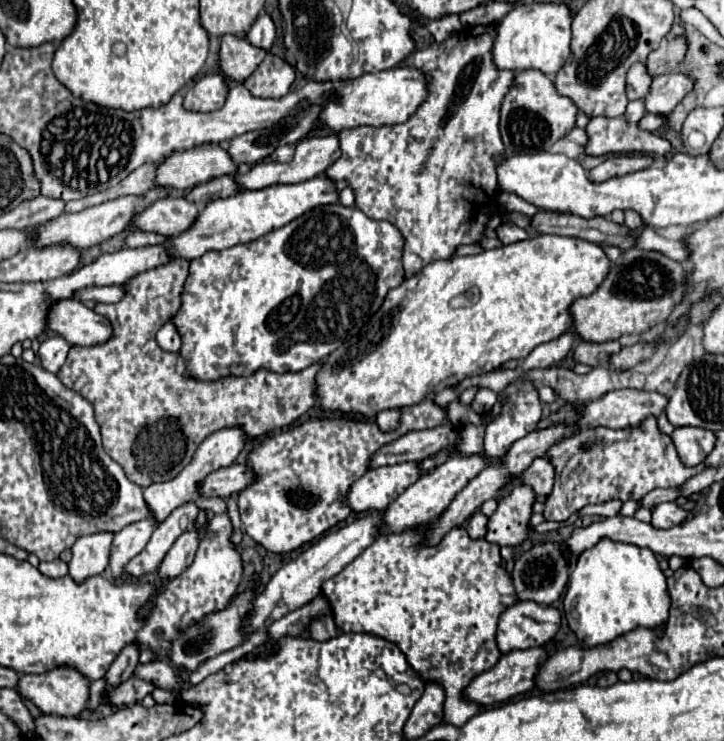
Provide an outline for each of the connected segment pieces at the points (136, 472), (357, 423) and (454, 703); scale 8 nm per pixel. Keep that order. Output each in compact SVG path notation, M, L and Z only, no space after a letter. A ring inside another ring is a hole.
M172 259L168 265L156 267L130 279L126 287L126 297L116 305L96 305L94 311L108 317L114 327L114 339L94 347L72 347L66 363L58 371L58 379L68 387L78 391L94 405L96 421L102 433L104 451L124 469L126 477L144 487L154 481L174 479L196 453L198 445L210 437L210 433L224 427L242 427L248 431L248 441L260 439L274 429L290 427L314 405L314 375L320 363L298 371L298 373L272 373L260 369L248 377L222 377L218 381L198 381L186 373L186 361L180 353L170 353L160 349L156 343L158 329L178 313L182 303L182 289L188 277L188 261Z
M426 399L424 403L408 409L400 409L400 413L402 413L402 423L396 431L390 433L382 433L376 423L370 423L366 419L342 417L342 419L312 419L280 435L266 437L248 455L248 465L256 471L258 479L254 485L246 487L238 495L238 511L240 511L244 531L270 553L290 553L300 549L304 543L310 543L312 539L320 537L322 533L336 527L338 523L342 523L350 515L350 509L346 505L346 493L350 485L366 473L370 455L376 449L404 435L406 431L432 429L446 421L446 411L434 405L432 399Z
M464 527L452 529L436 547L420 547L420 529L404 531L400 535L380 535L376 541L346 565L338 575L322 585L322 593L328 599L334 621L344 633L374 633L394 641L406 655L406 661L422 675L424 681L440 683L446 691L444 721L448 725L464 725L472 715L480 711L476 703L462 699L464 687L472 677L488 671L500 659L496 647L496 623L500 613L518 601L510 575L500 567L500 549L486 539L472 541Z

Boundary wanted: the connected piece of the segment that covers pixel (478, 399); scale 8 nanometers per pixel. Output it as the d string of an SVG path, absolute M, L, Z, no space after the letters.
M478 389L476 397L474 397L474 411L476 413L488 413L496 401L498 401L498 395L494 391Z

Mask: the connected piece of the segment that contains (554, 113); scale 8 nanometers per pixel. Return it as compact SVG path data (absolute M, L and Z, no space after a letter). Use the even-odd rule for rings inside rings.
M536 69L518 71L514 83L502 101L500 133L508 153L538 153L548 151L576 123L576 105L556 93L554 83Z

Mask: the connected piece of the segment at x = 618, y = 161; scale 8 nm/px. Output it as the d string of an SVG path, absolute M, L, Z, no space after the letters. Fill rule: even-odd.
M620 155L620 157L608 157L604 163L600 163L596 169L588 173L592 181L608 181L610 177L636 173L638 169L648 169L652 165L650 155Z

